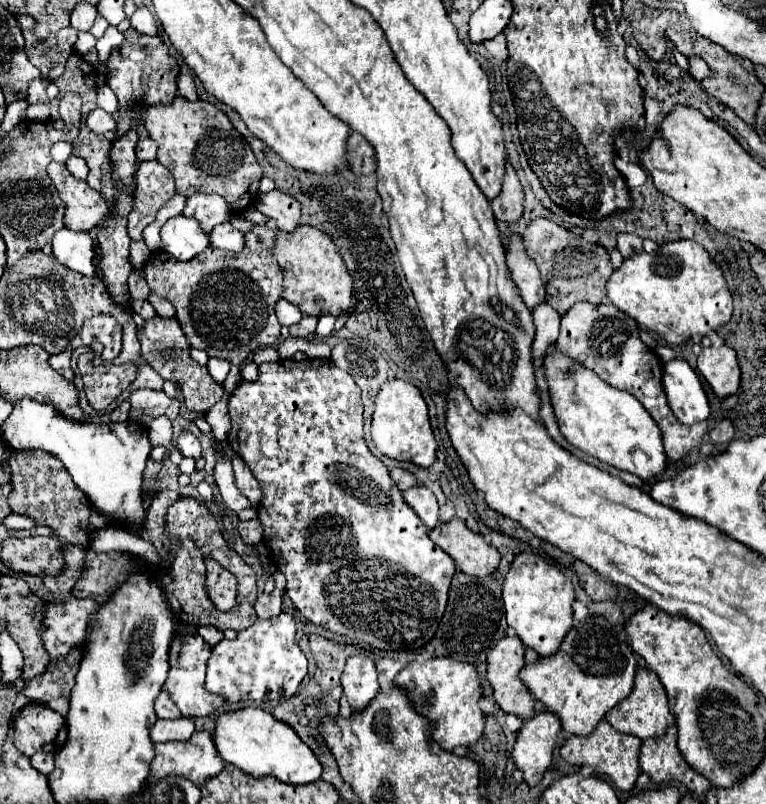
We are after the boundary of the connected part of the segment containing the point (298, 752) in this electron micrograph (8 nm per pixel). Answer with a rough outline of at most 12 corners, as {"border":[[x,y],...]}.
{"border":[[260,708],[216,718],[224,762],[310,784],[318,758]]}

